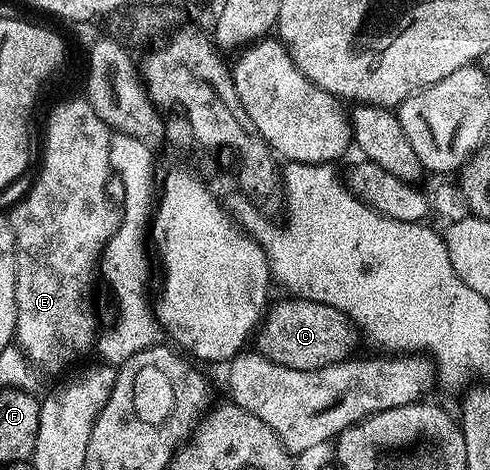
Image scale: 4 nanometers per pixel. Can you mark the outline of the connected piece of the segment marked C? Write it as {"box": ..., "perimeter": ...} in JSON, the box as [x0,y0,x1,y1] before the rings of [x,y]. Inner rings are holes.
{"box":[253,296,356,370],"perimeter":[[[283,296],[280,302],[272,301],[266,307],[261,321],[253,334],[258,353],[285,368],[316,370],[331,366],[352,357],[356,331],[347,315],[342,314],[324,302],[314,302],[308,298]]]}

